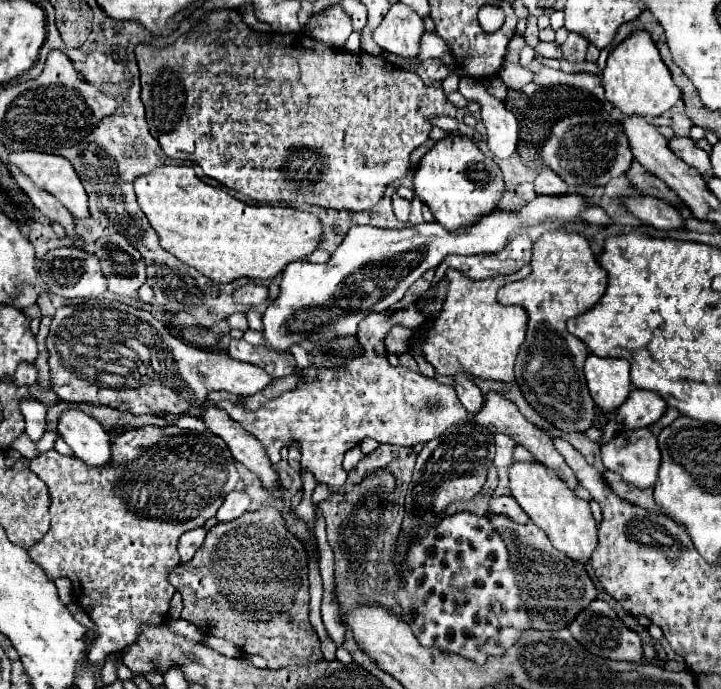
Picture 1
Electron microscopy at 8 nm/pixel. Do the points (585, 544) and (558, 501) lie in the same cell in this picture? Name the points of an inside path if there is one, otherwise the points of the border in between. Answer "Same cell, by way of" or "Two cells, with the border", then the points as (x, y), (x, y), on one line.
Same cell, by way of (579, 524)

